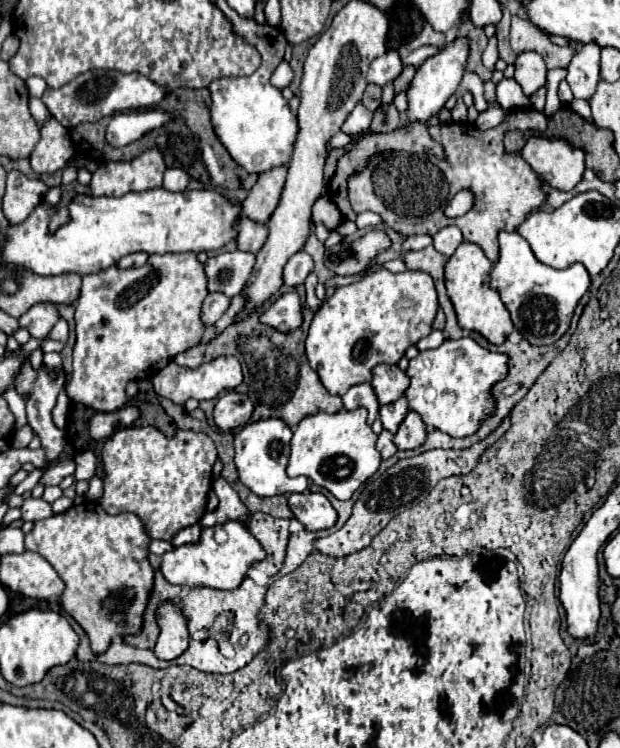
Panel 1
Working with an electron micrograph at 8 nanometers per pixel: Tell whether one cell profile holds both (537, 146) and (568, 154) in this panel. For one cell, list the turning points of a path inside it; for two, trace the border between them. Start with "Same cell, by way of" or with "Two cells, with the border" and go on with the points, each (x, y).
Same cell, by way of (553, 150)

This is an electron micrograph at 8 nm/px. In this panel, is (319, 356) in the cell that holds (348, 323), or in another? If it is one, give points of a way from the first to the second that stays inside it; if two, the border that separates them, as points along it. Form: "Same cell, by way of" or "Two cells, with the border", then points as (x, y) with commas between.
Same cell, by way of (333, 335)

